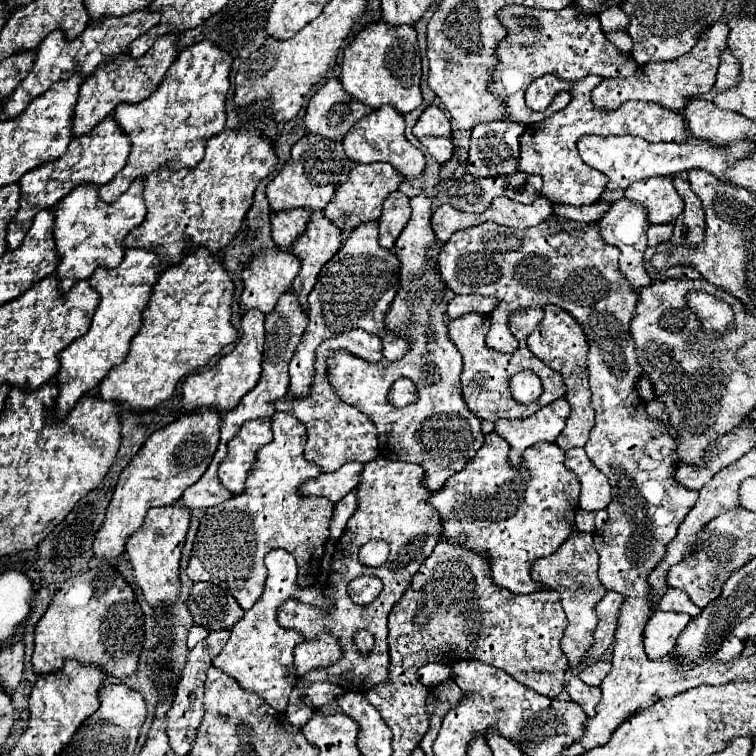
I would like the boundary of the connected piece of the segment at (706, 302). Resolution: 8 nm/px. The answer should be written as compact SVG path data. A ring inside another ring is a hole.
M691 292L687 302L707 332L723 332L733 322L733 310L707 292Z

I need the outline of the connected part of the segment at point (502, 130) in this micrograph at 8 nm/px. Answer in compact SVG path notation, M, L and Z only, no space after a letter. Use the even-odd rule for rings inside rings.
M497 120L477 124L471 134L471 148L467 156L467 172L475 178L489 178L489 176L511 176L519 170L519 136L523 134L525 124Z

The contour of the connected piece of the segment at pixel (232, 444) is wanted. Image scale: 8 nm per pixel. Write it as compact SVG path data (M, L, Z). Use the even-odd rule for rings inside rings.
M261 418L245 422L241 430L229 440L229 454L219 466L219 480L233 496L243 494L249 468L255 464L255 454L261 446L269 444L271 438L271 420Z

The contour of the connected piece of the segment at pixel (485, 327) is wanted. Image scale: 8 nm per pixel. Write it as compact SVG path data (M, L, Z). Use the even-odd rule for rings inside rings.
M529 308L529 310L517 310L515 316L511 316L511 332L519 342L517 352L513 354L503 354L503 352L495 352L491 348L487 348L485 338L489 332L489 316L487 314L463 314L455 320L449 322L449 334L451 340L455 342L455 346L459 348L461 356L463 356L463 374L461 374L461 386L463 386L463 398L467 402L467 408L481 420L499 420L499 418L511 418L511 420L521 420L521 418L529 418L533 416L539 408L551 404L553 400L561 398L565 394L565 384L561 380L561 374L547 368L535 354L531 354L531 350L527 348L527 336L533 332L533 328L543 320L543 308ZM519 370L533 370L541 382L543 382L543 394L531 402L531 404L517 404L511 398L509 392L509 378L513 374L517 374Z

